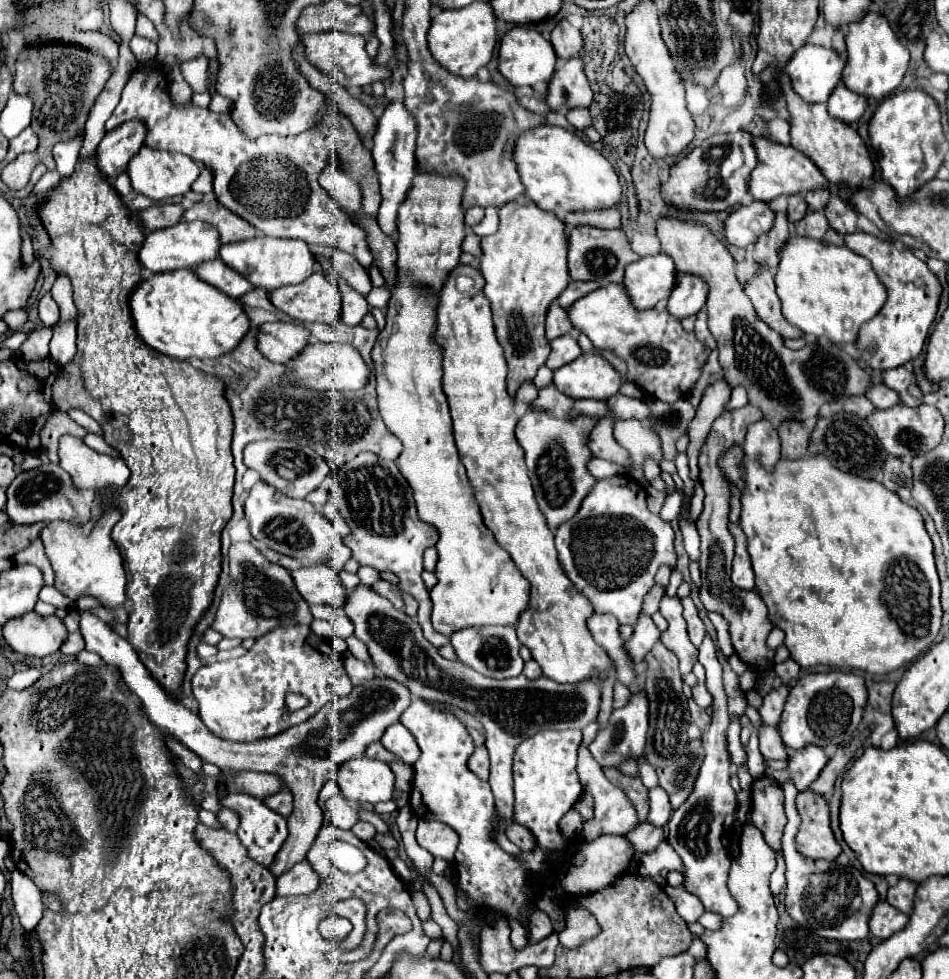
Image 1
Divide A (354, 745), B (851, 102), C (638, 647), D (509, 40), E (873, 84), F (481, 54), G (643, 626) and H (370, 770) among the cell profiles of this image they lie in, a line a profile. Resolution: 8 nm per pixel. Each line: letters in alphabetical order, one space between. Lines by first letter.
A
B
C G
D
E
F
H

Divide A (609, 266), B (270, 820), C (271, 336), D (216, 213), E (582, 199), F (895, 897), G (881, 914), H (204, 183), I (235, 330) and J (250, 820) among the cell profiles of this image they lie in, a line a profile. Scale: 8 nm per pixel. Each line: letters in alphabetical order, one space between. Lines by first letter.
A
B J
C
D
E
F
G
H
I

